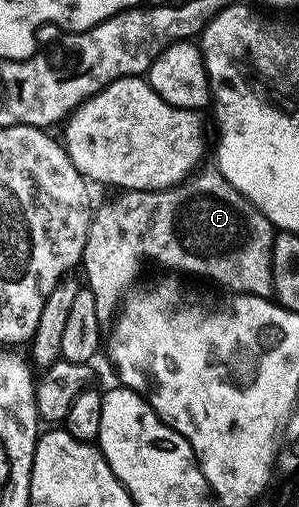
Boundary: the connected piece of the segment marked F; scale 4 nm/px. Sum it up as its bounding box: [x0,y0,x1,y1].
[81,169,275,324]

